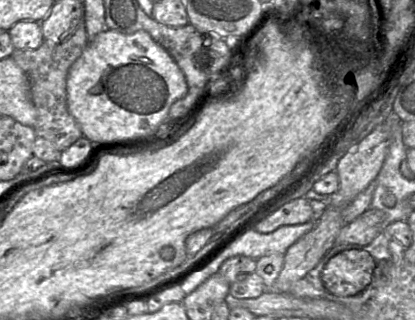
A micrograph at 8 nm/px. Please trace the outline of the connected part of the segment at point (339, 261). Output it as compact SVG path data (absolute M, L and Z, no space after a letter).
M345 249L334 255L322 271L325 288L338 297L356 296L371 283L375 262L357 249Z

